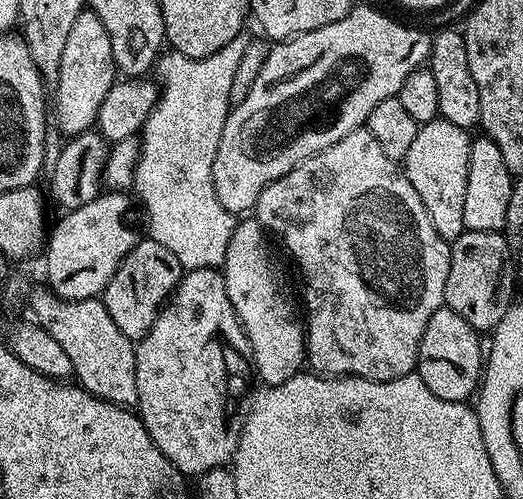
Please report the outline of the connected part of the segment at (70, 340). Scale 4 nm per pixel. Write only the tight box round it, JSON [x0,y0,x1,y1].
[29,287,138,405]

